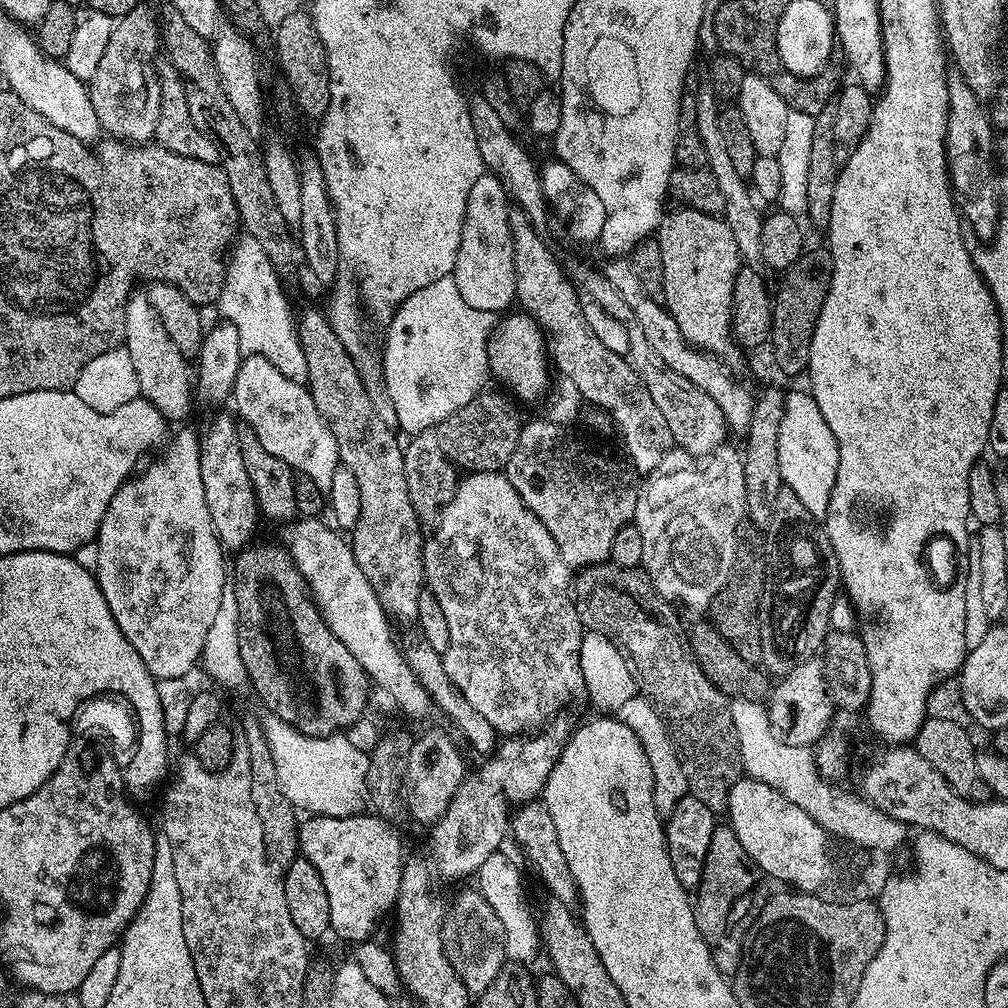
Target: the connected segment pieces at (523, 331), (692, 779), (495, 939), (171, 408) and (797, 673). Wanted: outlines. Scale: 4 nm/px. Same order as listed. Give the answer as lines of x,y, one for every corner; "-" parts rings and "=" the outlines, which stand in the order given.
523,310
513,311
501,320
504,321
501,324
499,321
493,327
492,335
488,337
488,371
495,379
497,376
505,384
503,387
517,401
523,402
523,400
540,395
548,384
550,348
546,343
546,333
=
611,562
579,569
572,582
572,594
576,613
585,629
600,632
621,653
637,689
647,697
666,725
671,743
676,746
676,756
680,759
679,771
686,778
690,795
698,798
698,802
706,802
712,812
723,813
728,806
730,788
742,776
740,741
736,735
736,724
731,721
729,697
715,688
703,673
689,644
689,633
684,624
680,625
681,613
656,594
647,576
637,569
620,568
=
479,889
464,890
453,904
451,901
445,915
443,940
451,965
471,995
485,992
505,967
507,954
503,924
=
136,294
126,308
126,334
124,347
130,354
138,377
140,396
164,415
165,421
184,420
188,416
188,403
192,400
192,380
188,377
189,361
170,342
170,334
162,326
157,312
145,295
=
813,658
794,666
786,675
771,685
766,699
766,719
774,734
787,746
812,746
824,739
829,731
834,705
828,694
828,681
824,678
824,665

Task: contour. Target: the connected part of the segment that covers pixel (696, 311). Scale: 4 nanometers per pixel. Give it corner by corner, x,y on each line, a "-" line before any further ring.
683,206
661,219
655,240
662,250
662,304
672,315
685,342
703,353
724,358
734,348
732,338
732,294
742,261
738,242
720,216
702,214

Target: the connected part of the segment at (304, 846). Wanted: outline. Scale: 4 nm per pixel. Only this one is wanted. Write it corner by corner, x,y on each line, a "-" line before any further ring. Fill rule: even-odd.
375,814
358,816
309,815
300,826
300,852
322,874
330,897
331,931
344,940
367,941
376,923
393,911
402,882
406,851
389,821

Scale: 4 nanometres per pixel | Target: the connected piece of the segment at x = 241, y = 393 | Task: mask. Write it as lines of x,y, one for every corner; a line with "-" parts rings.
254,352
241,361
232,395
239,419
251,426
270,454
282,458
293,471
312,477
319,489
330,490
340,451
305,385
287,378
272,362

